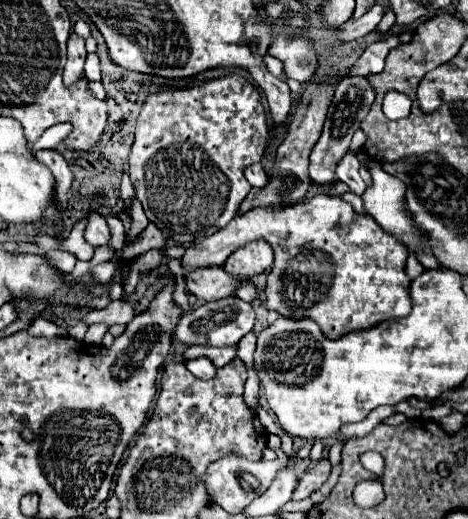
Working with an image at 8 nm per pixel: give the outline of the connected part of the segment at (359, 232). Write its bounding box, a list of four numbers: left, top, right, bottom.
[181,194,411,340]

